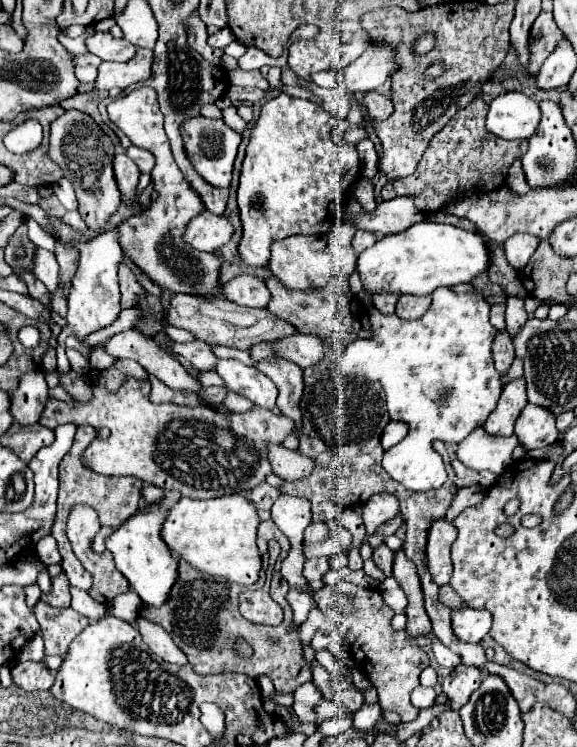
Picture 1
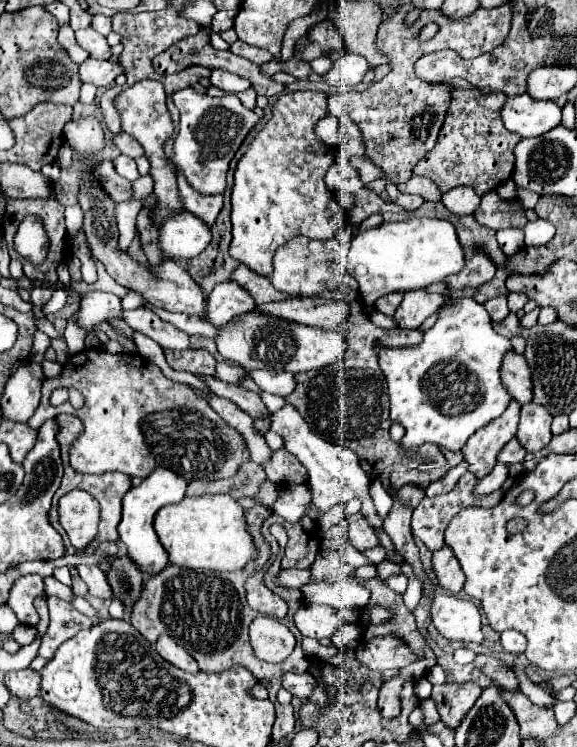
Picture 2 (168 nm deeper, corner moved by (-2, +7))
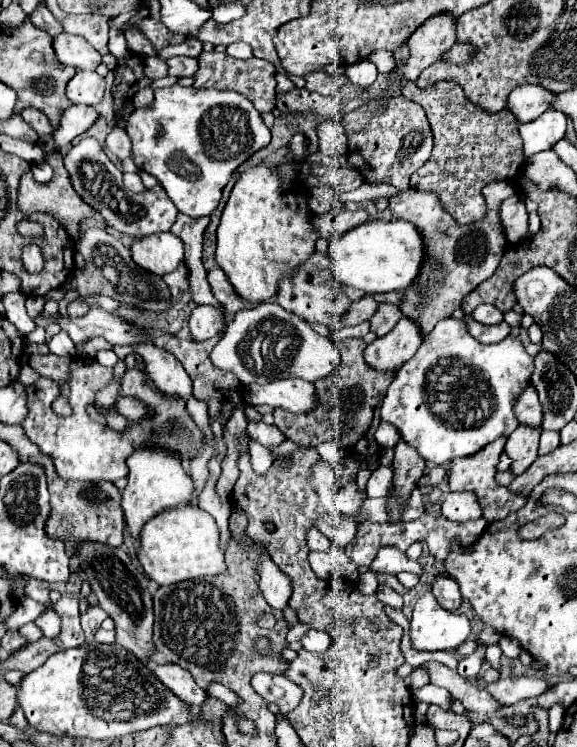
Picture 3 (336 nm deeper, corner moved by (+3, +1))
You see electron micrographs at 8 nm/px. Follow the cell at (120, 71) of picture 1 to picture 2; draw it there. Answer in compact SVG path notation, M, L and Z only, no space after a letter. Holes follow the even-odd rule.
M87 58L81 68L79 76L83 82L93 82L95 86L109 86L115 82L119 74L125 74L125 68L117 60L95 60Z

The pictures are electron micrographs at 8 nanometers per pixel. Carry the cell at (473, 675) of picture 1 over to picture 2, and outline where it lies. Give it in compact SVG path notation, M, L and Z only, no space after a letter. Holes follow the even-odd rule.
M463 682L463 684L433 686L431 696L437 700L441 720L449 728L457 728L467 708L471 708L471 704L475 704L475 700L479 698L479 692L481 686L477 682Z

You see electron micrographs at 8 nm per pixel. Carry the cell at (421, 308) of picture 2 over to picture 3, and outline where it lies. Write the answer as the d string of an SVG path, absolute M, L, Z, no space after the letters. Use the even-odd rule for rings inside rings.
M402 318L390 334L376 338L366 346L364 360L378 372L396 372L416 354L420 344L422 338L418 338L418 326L410 326L410 322Z

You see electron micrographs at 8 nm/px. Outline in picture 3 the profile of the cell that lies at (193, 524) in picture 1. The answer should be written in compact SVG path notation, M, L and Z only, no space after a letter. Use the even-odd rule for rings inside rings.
M178 506L150 518L140 530L138 562L146 576L158 586L170 586L182 580L216 576L226 570L220 550L220 532L214 518L196 506Z

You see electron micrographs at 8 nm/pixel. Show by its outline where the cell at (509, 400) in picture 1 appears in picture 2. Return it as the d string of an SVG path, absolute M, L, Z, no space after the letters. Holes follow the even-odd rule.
M511 400L499 418L479 428L461 448L465 462L469 462L469 470L477 478L483 478L491 472L497 462L497 452L515 436L519 424L519 408L521 404L517 400Z

